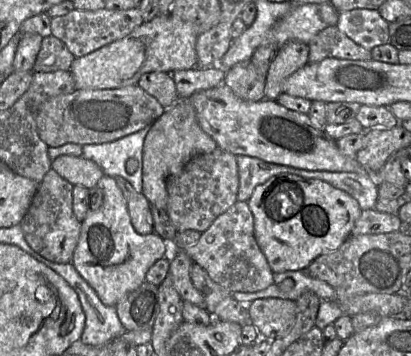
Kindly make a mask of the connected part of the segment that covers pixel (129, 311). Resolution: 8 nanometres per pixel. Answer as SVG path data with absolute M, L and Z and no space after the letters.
M144 281L115 305L126 331L152 329L159 313L158 286Z

